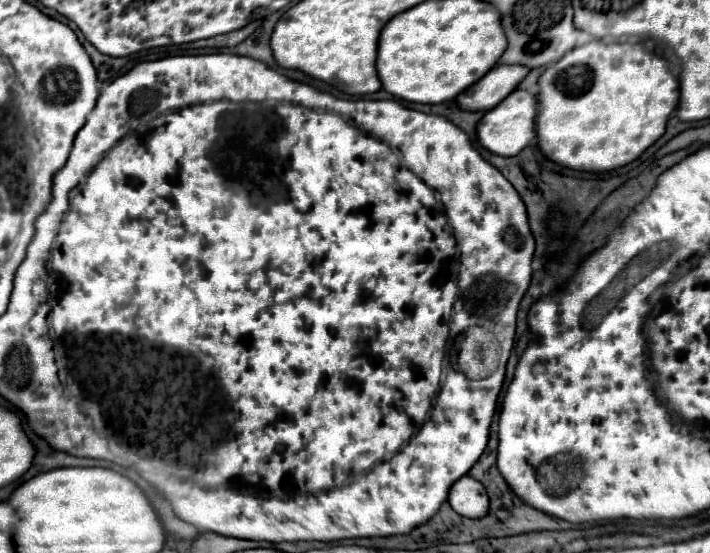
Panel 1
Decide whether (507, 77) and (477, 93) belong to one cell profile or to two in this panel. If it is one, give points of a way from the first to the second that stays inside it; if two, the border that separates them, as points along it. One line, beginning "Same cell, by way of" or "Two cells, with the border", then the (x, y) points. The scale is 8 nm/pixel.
Same cell, by way of (492, 83)

